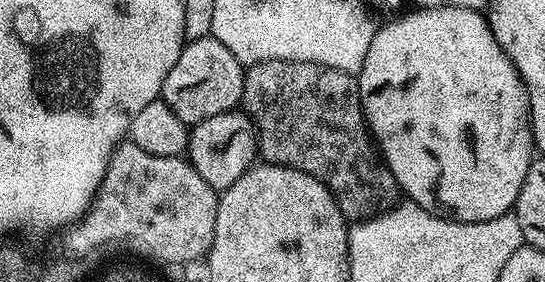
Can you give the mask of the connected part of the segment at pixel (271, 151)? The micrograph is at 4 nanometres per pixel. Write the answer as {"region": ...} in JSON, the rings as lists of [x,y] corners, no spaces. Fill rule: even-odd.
{"region":[[[259,62],[244,71],[242,109],[256,126],[259,157],[269,166],[289,166],[323,182],[349,223],[369,222],[401,201],[400,185],[394,180],[384,159],[380,157],[368,123],[364,120],[357,75],[313,62]]]}

